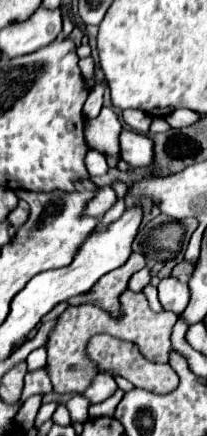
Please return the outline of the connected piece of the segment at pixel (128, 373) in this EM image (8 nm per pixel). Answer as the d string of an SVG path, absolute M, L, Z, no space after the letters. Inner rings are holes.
M95 335L91 339L91 343L87 345L87 353L91 355L93 361L97 361L101 373L121 375L127 381L131 381L135 387L141 387L141 389L147 389L153 393L169 393L177 387L177 373L169 365L147 361L133 343L119 341L119 339L113 339L109 335Z

